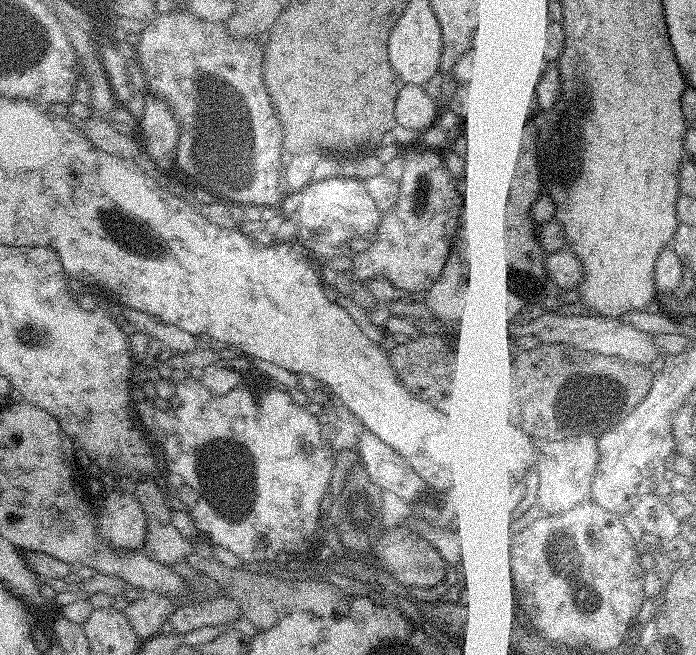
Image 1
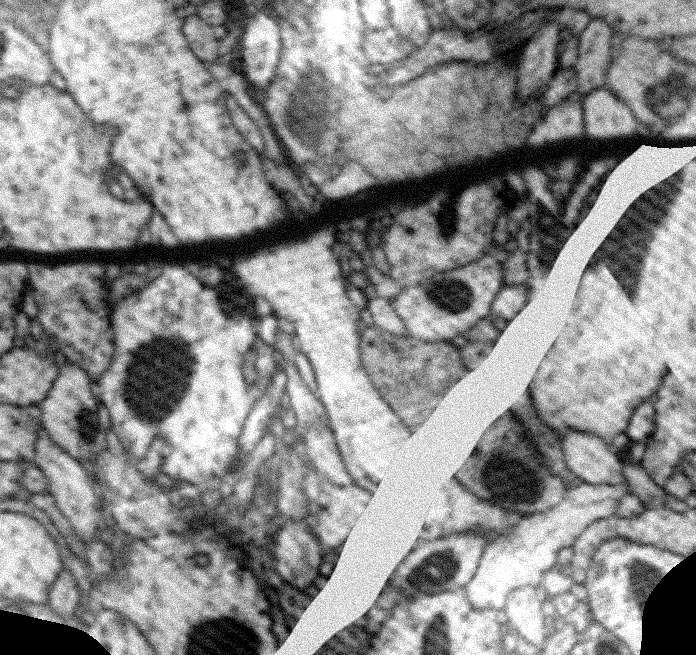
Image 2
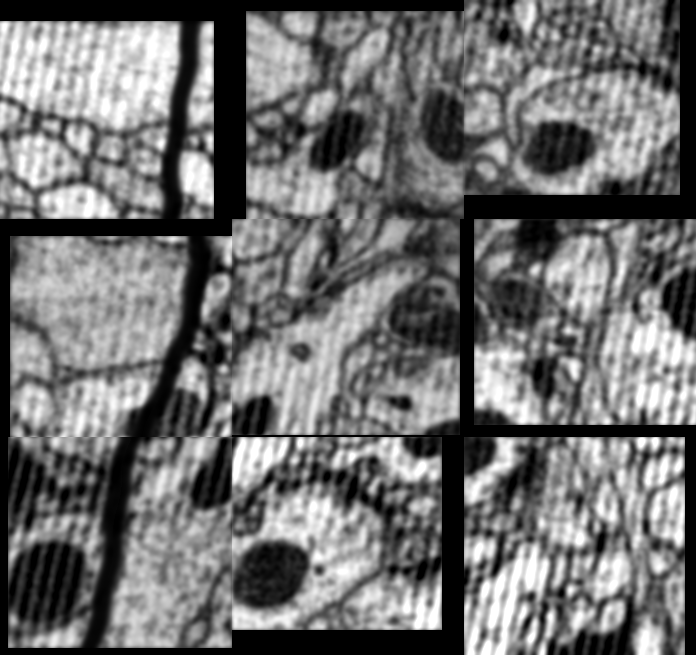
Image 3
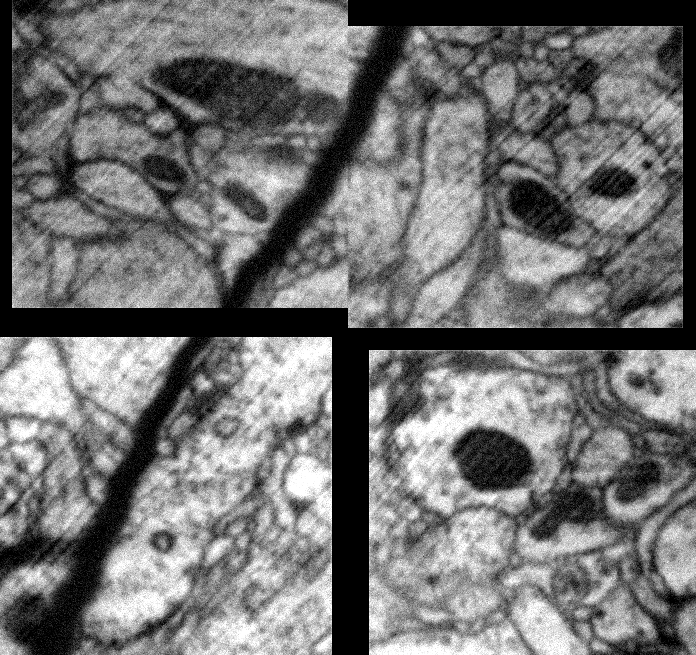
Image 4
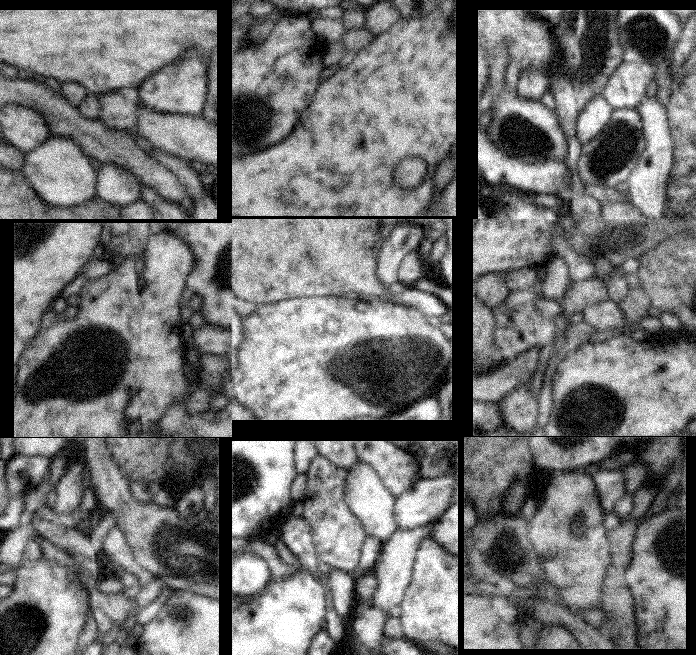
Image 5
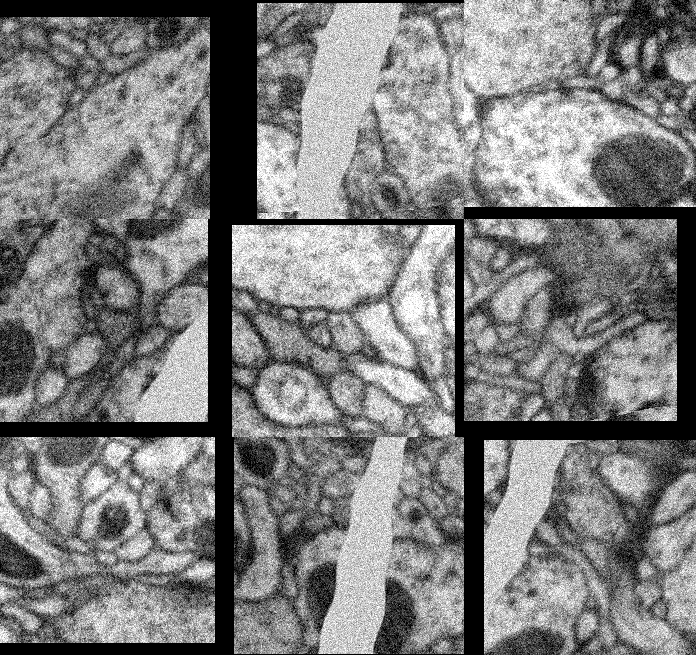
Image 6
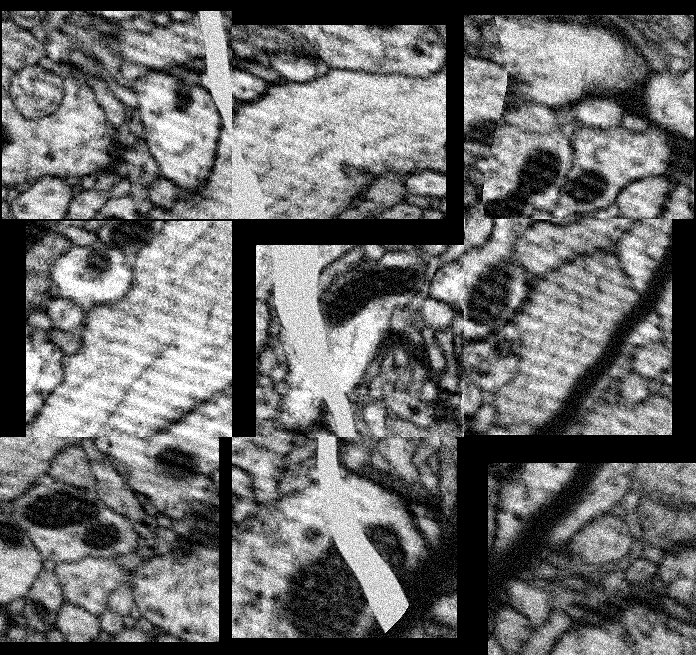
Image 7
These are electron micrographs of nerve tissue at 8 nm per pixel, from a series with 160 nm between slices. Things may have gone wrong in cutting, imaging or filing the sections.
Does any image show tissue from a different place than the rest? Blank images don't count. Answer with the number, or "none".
none

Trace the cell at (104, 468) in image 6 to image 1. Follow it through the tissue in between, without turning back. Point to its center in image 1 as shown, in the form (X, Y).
(561, 266)

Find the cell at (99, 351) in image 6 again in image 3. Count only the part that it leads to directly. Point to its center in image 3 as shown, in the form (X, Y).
(405, 625)

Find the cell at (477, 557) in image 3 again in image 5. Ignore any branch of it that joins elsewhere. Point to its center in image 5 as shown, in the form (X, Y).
(246, 575)

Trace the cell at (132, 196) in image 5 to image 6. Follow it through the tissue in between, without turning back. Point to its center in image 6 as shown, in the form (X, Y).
(345, 389)

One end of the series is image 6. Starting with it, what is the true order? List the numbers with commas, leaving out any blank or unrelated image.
6, 5, 3, 1, 2, 4, 7

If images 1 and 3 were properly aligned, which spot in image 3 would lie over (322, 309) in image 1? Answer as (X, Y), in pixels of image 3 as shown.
(308, 320)

